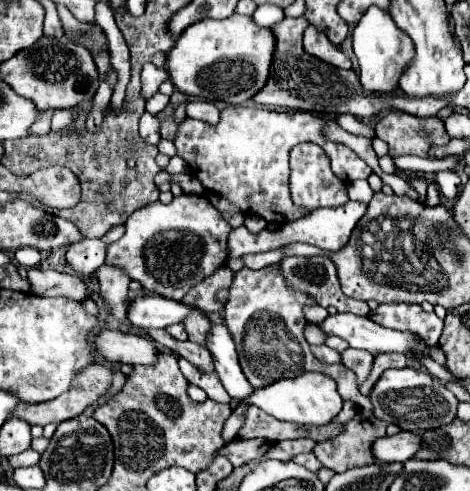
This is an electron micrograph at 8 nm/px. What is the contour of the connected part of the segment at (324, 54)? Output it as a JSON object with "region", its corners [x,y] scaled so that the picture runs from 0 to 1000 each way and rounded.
{"region":[[[664,51],[647,67],[647,104],[655,112],[668,112],[672,120],[681,120],[689,128],[711,132],[711,136],[723,136],[723,141],[745,141],[749,136],[745,120],[723,104],[723,96],[706,92],[698,84],[698,75],[685,63],[672,63]]]}

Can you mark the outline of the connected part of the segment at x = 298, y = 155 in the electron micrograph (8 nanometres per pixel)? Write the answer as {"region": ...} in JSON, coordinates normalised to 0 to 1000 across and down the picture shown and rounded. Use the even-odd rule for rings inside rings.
{"region":[[[643,291],[638,299],[626,299],[617,316],[617,344],[621,344],[617,389],[630,418],[655,422],[664,430],[677,422],[719,422],[740,409],[736,373],[715,365],[715,356],[702,344],[702,324],[685,299],[668,291]]]}

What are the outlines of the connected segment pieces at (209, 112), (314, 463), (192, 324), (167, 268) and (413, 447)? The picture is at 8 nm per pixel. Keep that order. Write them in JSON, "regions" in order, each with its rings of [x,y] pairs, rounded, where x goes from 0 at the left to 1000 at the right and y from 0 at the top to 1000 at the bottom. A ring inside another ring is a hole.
{"regions":[[[[404,206],[396,218],[396,234],[409,242],[426,242],[434,251],[447,251],[447,255],[460,255],[468,246],[464,218],[443,206]]],[[[643,923],[643,927],[630,927],[621,939],[630,939],[634,947],[643,947],[643,951],[651,951],[651,955],[660,955],[664,963],[677,963],[677,959],[685,955],[685,943],[672,935],[668,923]]],[[[413,633],[413,637],[391,654],[391,666],[396,666],[400,690],[404,690],[409,699],[438,703],[438,682],[447,678],[447,658],[443,658],[443,650],[434,650],[434,642],[426,642],[426,633]]],[[[383,397],[357,418],[332,409],[272,442],[264,483],[230,499],[226,536],[260,544],[323,597],[387,609],[404,585],[481,540],[489,466],[494,462],[438,401]]],[[[851,878],[847,886],[804,894],[791,910],[791,923],[800,935],[821,939],[821,943],[838,943],[838,939],[860,943],[889,923],[898,902],[902,902],[898,886],[877,882],[877,878]]]]}

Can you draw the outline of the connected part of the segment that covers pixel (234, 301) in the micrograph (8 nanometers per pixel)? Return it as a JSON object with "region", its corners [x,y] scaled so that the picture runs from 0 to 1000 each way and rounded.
{"region":[[[574,540],[549,552],[511,548],[506,556],[498,556],[498,572],[489,580],[489,609],[477,625],[477,646],[481,646],[481,666],[502,699],[502,715],[523,772],[540,784],[540,792],[553,792],[604,768],[634,768],[647,756],[681,756],[702,764],[719,780],[728,813],[745,813],[770,833],[791,837],[787,813],[766,804],[757,788],[757,764],[749,764],[745,752],[736,752],[728,739],[719,743],[681,739],[664,723],[660,703],[643,682],[651,662],[643,637],[647,621],[672,621],[672,613],[647,597],[621,593],[604,576],[591,540]]]}

